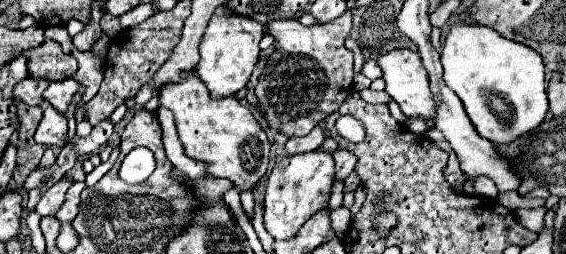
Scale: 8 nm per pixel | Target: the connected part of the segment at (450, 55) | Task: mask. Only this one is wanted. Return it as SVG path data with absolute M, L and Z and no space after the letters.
M457 22L449 28L441 50L445 84L461 98L475 130L491 142L505 144L537 128L547 116L547 74L541 56L515 40L497 36L493 28Z

